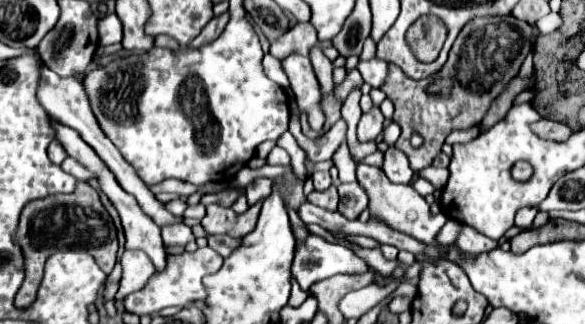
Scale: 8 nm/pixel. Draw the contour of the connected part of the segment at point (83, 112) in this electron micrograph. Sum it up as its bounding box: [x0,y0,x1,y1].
[37,67,183,227]

